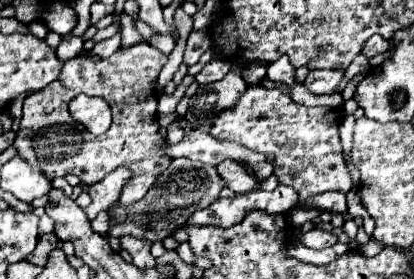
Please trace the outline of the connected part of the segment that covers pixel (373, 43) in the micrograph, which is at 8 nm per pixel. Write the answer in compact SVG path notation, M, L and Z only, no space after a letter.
M374 35L374 37L370 37L370 39L366 41L366 45L364 45L362 53L370 59L370 57L374 57L374 55L378 55L378 53L388 51L388 47L390 47L390 41L386 41L386 39L382 39L382 37Z

